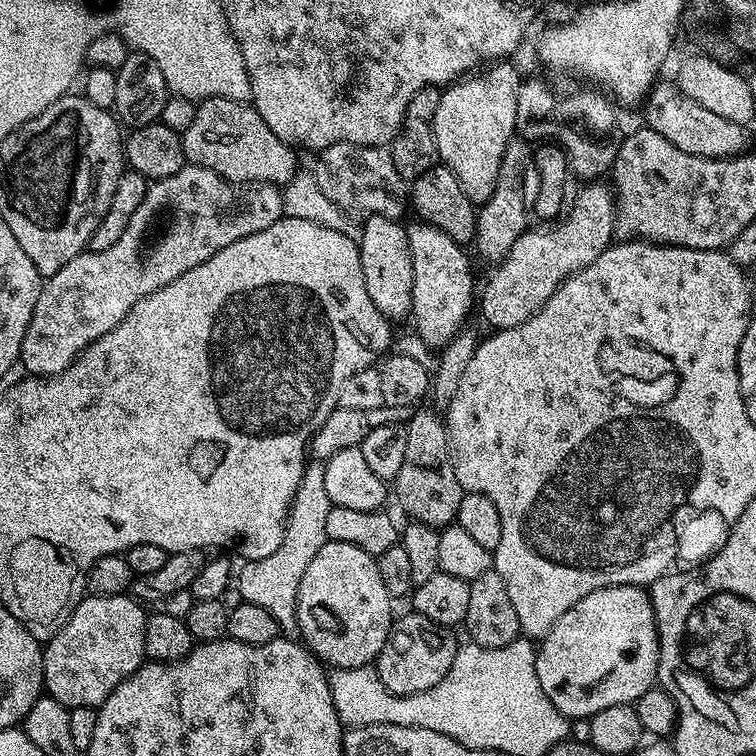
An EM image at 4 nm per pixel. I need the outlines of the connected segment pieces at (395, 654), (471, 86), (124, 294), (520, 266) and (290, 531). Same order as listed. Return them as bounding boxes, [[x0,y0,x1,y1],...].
[[374,610,458,696],[432,62,522,206],[19,163,284,376],[478,182,616,330],[238,462,333,634]]

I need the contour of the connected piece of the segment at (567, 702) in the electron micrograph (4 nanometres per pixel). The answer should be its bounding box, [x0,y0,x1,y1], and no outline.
[538,584,660,721]

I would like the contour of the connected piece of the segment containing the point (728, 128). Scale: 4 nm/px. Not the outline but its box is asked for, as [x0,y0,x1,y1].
[643,82,748,158]

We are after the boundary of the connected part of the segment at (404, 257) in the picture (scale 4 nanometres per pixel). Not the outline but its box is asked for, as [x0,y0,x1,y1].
[360,216,414,322]

